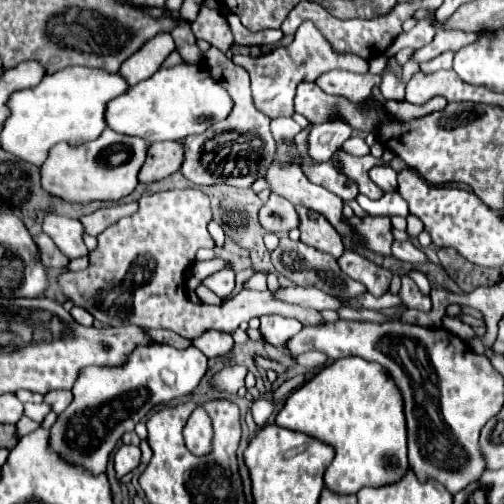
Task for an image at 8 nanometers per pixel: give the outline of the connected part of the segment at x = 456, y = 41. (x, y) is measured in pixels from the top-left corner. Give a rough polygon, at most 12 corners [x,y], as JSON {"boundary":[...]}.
{"boundary":[[440,28],[428,46],[416,50],[416,62],[476,42],[474,32]]}

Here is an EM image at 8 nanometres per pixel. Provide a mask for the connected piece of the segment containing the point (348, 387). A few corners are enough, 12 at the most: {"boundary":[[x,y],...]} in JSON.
{"boundary":[[344,358],[292,392],[276,426],[334,448],[324,486],[408,472],[402,396]]}

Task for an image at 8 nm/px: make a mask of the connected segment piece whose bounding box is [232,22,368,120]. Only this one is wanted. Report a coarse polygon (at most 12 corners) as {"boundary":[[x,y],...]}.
{"boundary":[[312,22],[264,56],[232,56],[250,74],[254,106],[294,114],[296,86],[326,70],[368,72],[334,54]]}

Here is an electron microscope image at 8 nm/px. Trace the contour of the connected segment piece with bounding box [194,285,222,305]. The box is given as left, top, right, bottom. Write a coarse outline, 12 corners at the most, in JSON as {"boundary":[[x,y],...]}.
{"boundary":[[203,285],[195,290],[196,295],[210,305],[222,304],[222,299]]}

